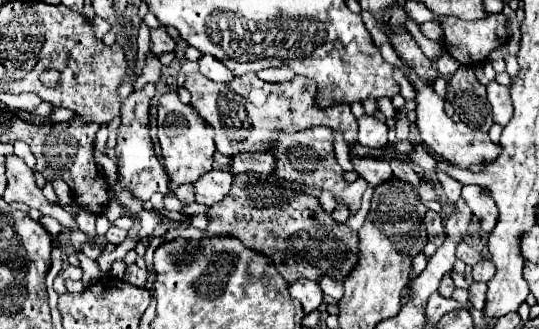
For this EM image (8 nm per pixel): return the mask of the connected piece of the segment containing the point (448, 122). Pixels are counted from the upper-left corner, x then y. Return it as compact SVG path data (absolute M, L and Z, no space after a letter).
M417 75L409 77L409 81L413 83L413 91L415 91L415 103L417 103L417 119L415 119L415 125L421 133L421 139L423 143L437 155L441 155L443 159L455 163L457 167L469 167L471 163L493 163L497 159L497 155L501 153L501 147L497 143L493 143L489 139L487 133L483 133L481 129L471 129L469 125L465 123L455 123L451 117L447 117L445 109L443 109L443 99L441 95L435 93L435 89L421 81Z

